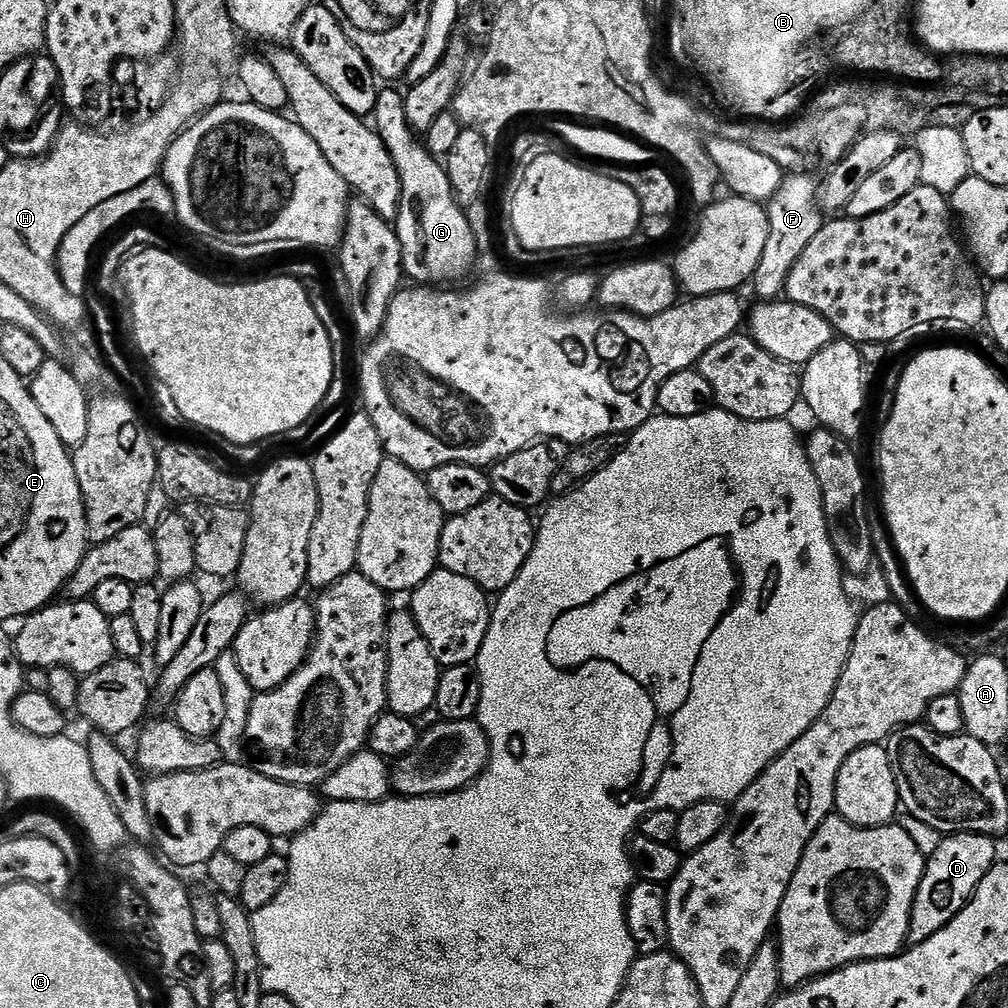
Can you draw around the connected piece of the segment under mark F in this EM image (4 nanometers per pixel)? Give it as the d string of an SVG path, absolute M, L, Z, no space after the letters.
M812 174L785 175L780 189L767 201L768 237L766 250L762 250L762 258L754 270L750 288L760 295L759 299L771 302L785 295L784 287L790 278L790 270L794 270L794 262L802 258L802 250L810 246L814 234L825 224L825 217L818 203L818 180Z

